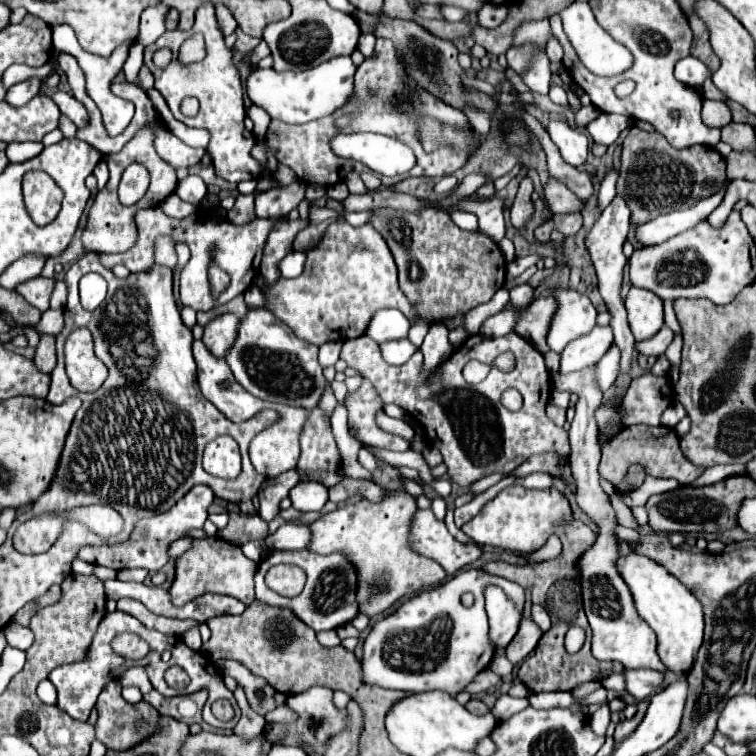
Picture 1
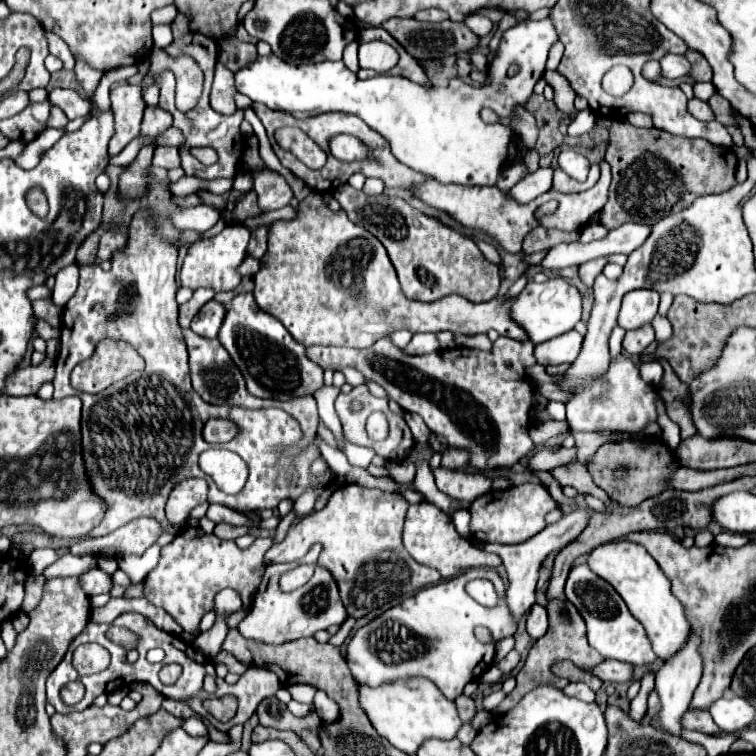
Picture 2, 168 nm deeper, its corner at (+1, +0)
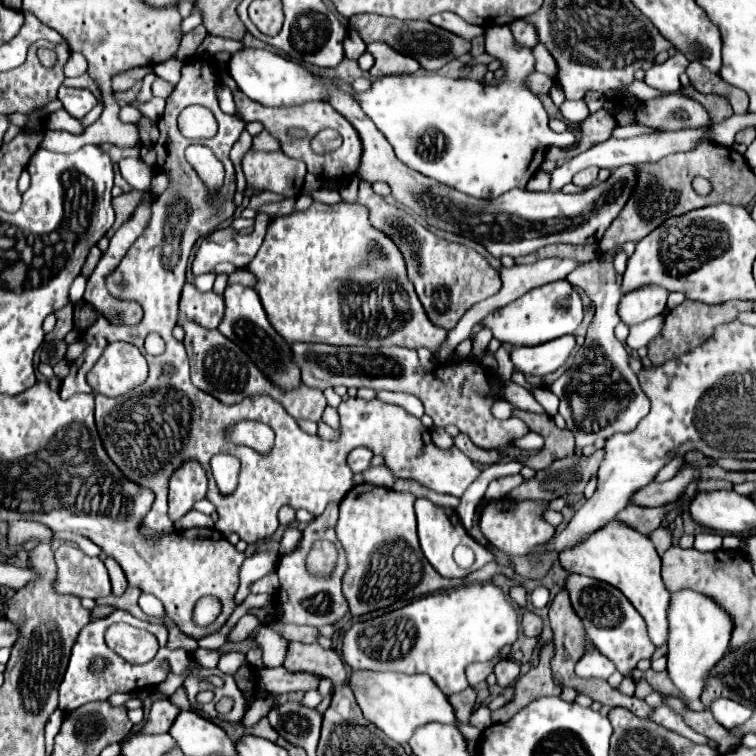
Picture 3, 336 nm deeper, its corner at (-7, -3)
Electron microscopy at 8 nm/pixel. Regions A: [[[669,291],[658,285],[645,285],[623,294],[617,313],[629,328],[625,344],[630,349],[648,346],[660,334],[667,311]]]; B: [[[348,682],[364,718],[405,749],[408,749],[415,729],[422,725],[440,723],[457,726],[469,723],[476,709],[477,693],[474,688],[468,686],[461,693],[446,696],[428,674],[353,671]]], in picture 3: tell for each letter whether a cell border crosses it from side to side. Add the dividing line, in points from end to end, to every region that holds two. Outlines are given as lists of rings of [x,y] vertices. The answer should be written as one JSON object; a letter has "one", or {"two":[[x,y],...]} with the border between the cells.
{"A":{"two":[[664,314],[657,314],[628,327]]},"B":{"two":[[448,696],[447,700],[453,709],[457,723]]}}

